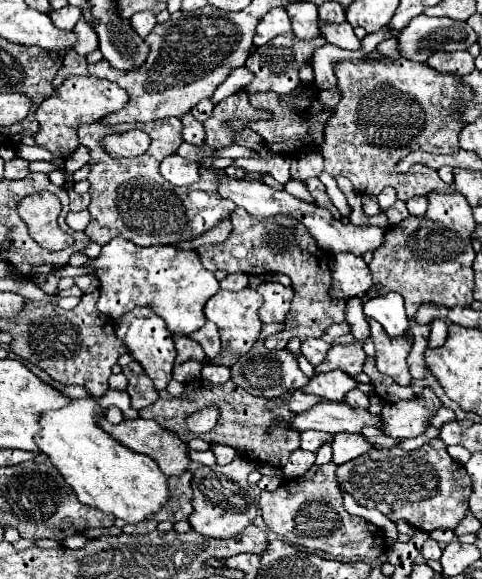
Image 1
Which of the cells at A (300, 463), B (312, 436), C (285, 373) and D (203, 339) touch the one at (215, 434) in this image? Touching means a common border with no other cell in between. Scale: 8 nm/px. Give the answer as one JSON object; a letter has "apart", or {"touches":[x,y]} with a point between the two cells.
{"A":{"touches":[289,455]},"B":{"touches":[299,439]},"C":{"touches":[254,395]},"D":"apart"}

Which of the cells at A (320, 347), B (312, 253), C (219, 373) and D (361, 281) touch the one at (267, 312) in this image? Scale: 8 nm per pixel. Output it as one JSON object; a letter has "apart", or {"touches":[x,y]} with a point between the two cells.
{"A":"apart","B":{"touches":[291,303]},"C":"apart","D":"apart"}

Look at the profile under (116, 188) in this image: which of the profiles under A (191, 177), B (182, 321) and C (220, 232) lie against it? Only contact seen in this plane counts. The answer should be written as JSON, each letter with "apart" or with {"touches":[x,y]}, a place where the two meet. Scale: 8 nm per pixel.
{"A":{"touches":[171,182]},"B":{"touches":[136,244]},"C":{"touches":[203,232]}}

